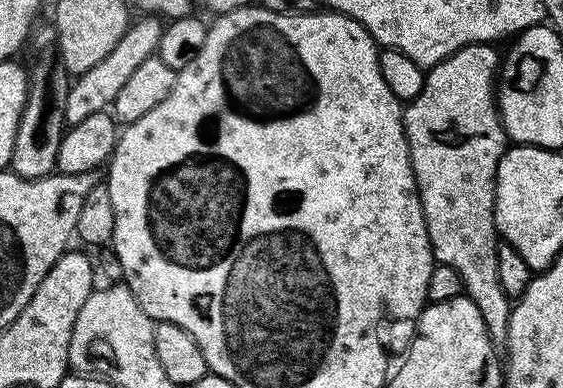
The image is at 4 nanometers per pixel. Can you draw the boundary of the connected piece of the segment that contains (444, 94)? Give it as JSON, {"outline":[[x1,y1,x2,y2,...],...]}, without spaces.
{"outline":[[490,41,464,45,464,49,452,53,444,61,440,61,435,65,435,67,429,68,429,70,426,71,424,89,420,89,420,93,416,93,416,97,405,104,402,112,402,124,406,130,406,140,408,141,410,160,412,161,412,173,414,174,416,185,418,186,418,196,420,197,422,208,424,209,424,221,428,229,430,247,434,250,435,260,443,267,456,269,456,273,462,282,464,294,473,301,476,305,476,309,480,309,480,317,484,317,484,325,488,329,490,340,496,345,502,345,506,342,506,330,508,329,508,321,510,320,512,300,504,293,504,289,500,289,500,272,496,270,496,249,500,242,500,236,494,224,494,178,498,172,498,166,502,160,502,155,508,149,508,140,506,138,506,130,502,128,502,118,498,116,496,80,500,75,500,51,498,55,498,51,494,47,497,46]]}

